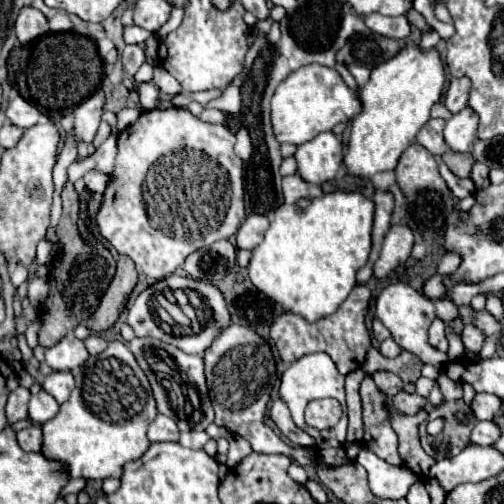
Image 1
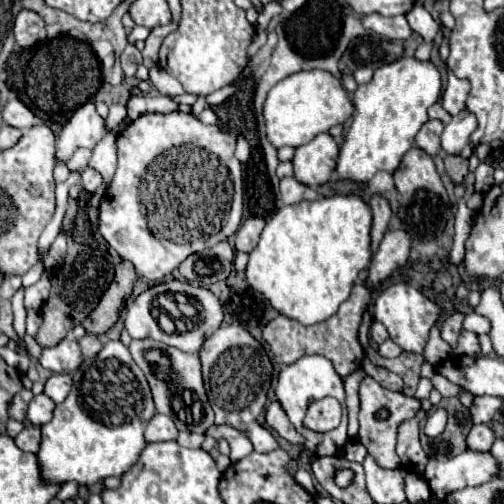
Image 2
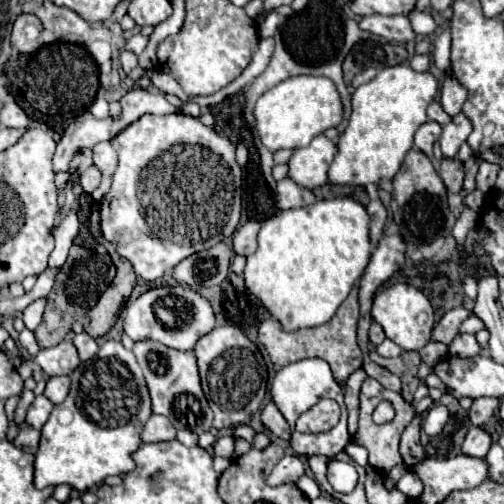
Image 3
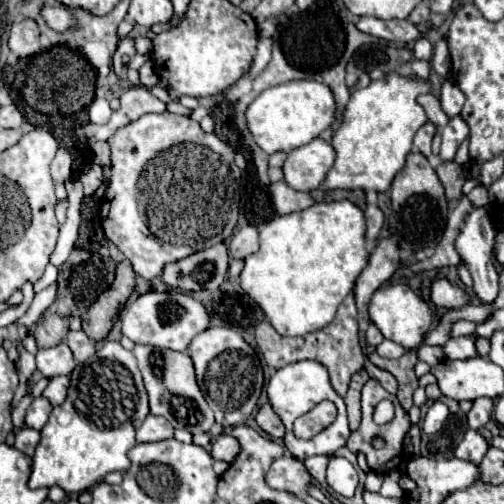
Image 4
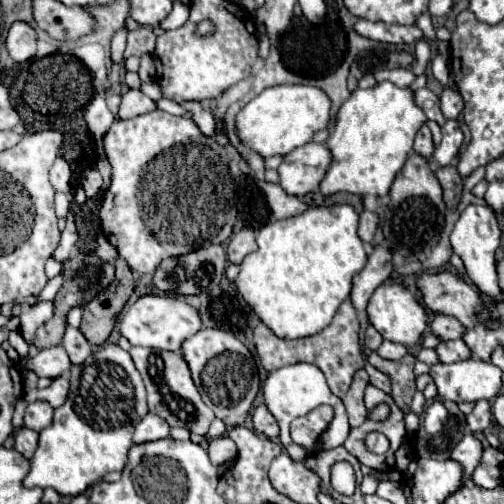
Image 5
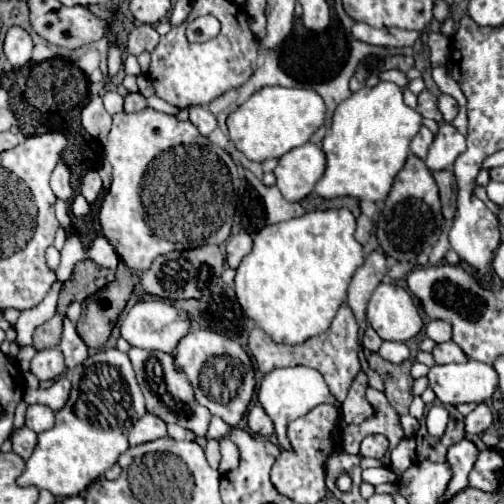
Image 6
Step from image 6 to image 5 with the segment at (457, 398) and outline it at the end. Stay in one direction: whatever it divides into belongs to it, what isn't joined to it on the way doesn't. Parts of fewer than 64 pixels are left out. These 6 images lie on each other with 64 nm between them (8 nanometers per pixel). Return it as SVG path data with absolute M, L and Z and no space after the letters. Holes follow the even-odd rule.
M464 360L454 364L434 364L430 376L438 388L438 396L450 402L492 400L500 392L500 368L484 360Z

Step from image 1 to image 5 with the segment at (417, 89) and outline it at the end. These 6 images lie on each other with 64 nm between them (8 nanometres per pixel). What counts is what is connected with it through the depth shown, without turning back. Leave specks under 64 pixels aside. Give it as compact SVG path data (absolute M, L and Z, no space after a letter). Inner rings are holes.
M378 82L372 88L358 88L340 106L336 126L326 140L332 154L332 164L320 182L320 192L332 196L336 192L350 192L360 196L386 196L394 176L404 166L412 142L420 126L426 122L424 112L414 104L410 88L398 88L392 82Z

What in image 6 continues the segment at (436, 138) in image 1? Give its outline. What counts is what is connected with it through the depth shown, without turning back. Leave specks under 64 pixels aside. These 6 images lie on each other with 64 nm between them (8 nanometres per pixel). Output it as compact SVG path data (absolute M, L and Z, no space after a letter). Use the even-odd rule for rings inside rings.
M422 126L420 132L414 136L414 140L410 142L410 150L412 150L418 158L424 158L426 152L428 152L428 146L432 144L432 140L434 140L434 134L432 134L426 126Z

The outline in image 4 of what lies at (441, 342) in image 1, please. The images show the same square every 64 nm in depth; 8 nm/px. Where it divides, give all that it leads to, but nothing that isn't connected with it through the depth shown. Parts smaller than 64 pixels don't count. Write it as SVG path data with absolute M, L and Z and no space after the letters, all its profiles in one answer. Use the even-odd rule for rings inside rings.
M422 344L420 350L418 350L418 358L424 360L426 364L430 364L430 366L436 366L436 364L440 364L444 360L442 346L426 346L426 344Z

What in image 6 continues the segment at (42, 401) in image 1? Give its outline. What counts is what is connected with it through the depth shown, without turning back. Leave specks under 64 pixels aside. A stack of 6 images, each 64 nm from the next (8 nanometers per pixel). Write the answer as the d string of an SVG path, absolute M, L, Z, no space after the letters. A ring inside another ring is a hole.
M34 404L28 408L26 412L26 428L34 430L36 434L48 430L54 426L54 412L48 406L42 404Z

